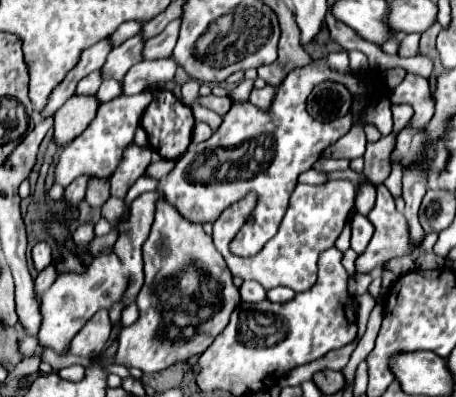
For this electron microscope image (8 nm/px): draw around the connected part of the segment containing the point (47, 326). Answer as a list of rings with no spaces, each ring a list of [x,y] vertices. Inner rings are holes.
[[[114,253],[94,257],[94,261],[88,265],[84,275],[78,275],[78,273],[58,275],[58,279],[52,283],[52,287],[40,297],[42,325],[40,325],[38,335],[36,335],[38,343],[42,347],[56,351],[58,355],[68,355],[68,345],[70,345],[72,337],[84,327],[84,323],[100,307],[110,309],[110,305],[114,301],[122,299],[126,285],[128,285],[128,273]]]

